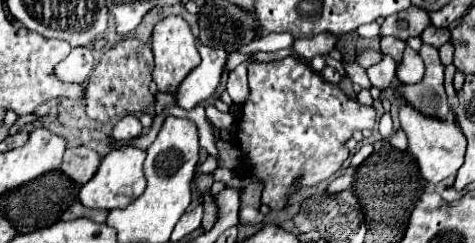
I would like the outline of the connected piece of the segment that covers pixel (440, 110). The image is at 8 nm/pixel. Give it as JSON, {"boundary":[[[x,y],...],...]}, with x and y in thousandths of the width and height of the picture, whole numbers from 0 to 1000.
{"boundary":[[[888,185],[884,235],[893,243],[897,300],[876,350],[838,350],[829,366],[829,399],[851,407],[893,481],[914,481],[931,498],[952,498],[947,432],[935,383],[935,267],[922,235],[922,202],[914,185]]]}

